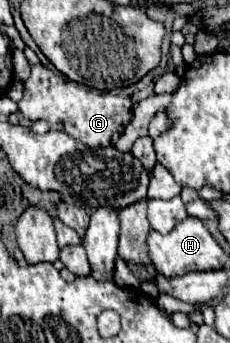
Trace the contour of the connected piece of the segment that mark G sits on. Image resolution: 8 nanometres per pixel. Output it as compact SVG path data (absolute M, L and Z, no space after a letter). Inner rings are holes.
M42 64L32 66L32 74L24 82L24 96L18 102L18 108L24 118L46 120L50 130L66 130L68 136L90 148L114 146L120 134L124 132L124 124L128 126L132 120L130 98L110 92L100 92L96 88L88 88L84 84L72 82L66 76L52 72Z

